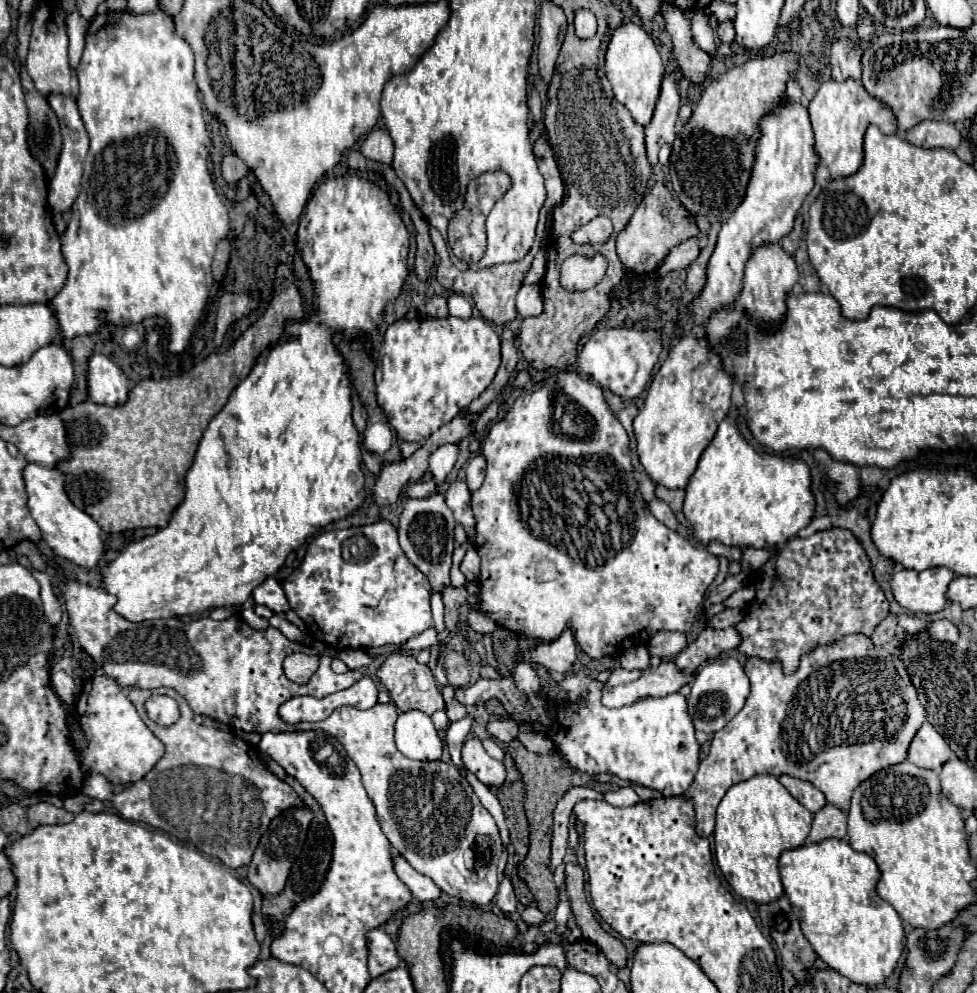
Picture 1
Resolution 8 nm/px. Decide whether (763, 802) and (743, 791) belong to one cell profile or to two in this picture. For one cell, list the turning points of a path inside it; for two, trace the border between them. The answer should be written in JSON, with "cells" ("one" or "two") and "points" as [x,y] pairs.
{"cells":"one","points":[[752,796]]}

